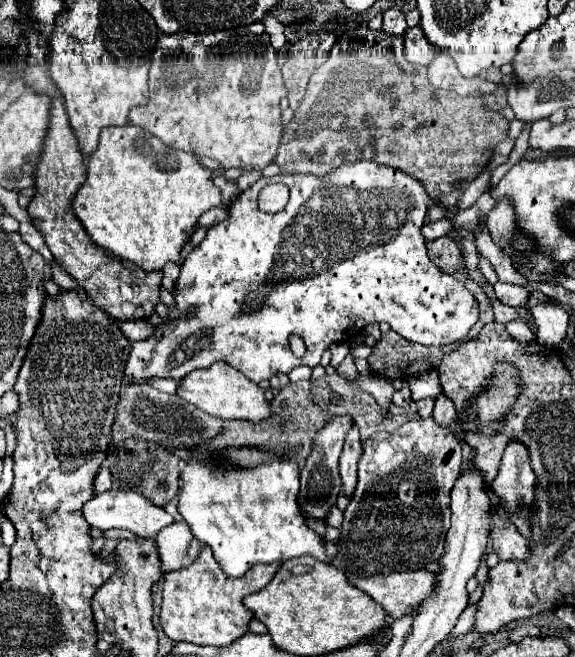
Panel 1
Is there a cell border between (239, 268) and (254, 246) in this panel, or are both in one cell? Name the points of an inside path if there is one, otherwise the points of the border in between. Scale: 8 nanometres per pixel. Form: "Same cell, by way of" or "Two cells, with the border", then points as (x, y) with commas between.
Same cell, by way of (244, 255)

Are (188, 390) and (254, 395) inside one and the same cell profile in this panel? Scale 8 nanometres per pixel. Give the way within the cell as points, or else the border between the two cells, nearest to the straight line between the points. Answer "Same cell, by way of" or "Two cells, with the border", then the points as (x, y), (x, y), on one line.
Same cell, by way of (192, 386)

